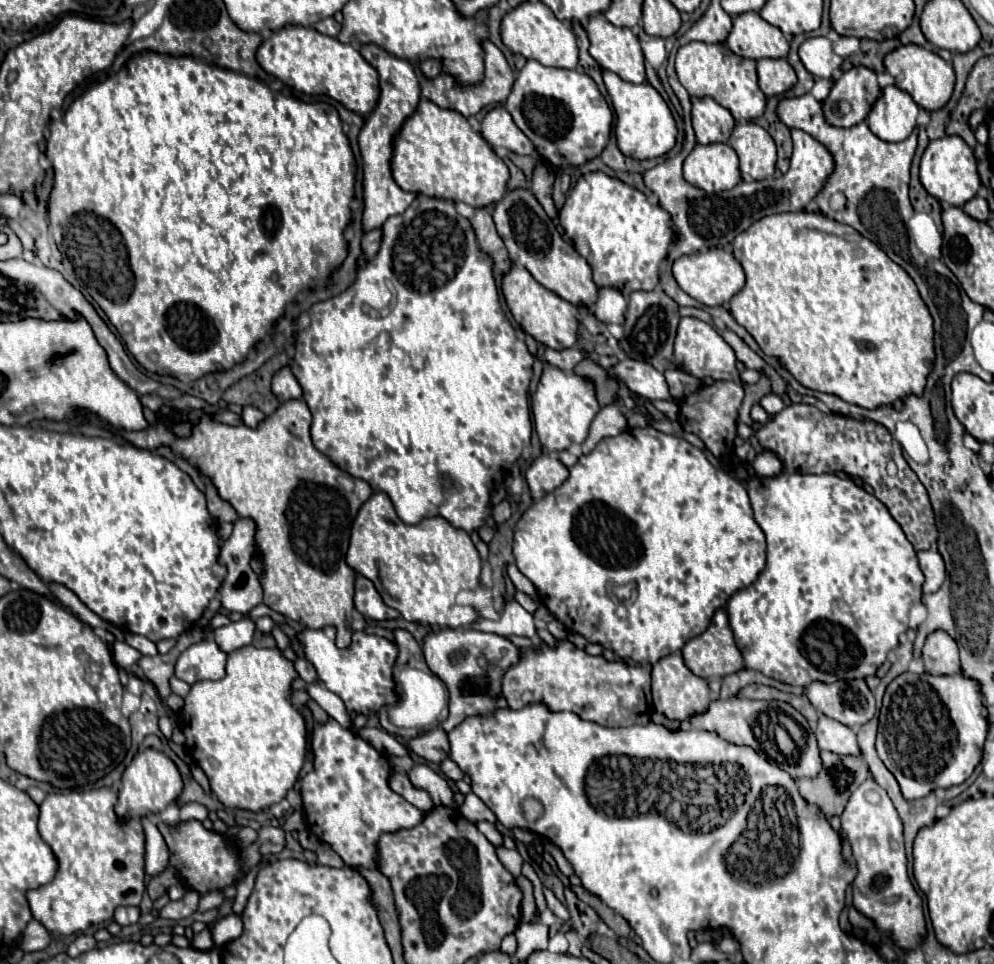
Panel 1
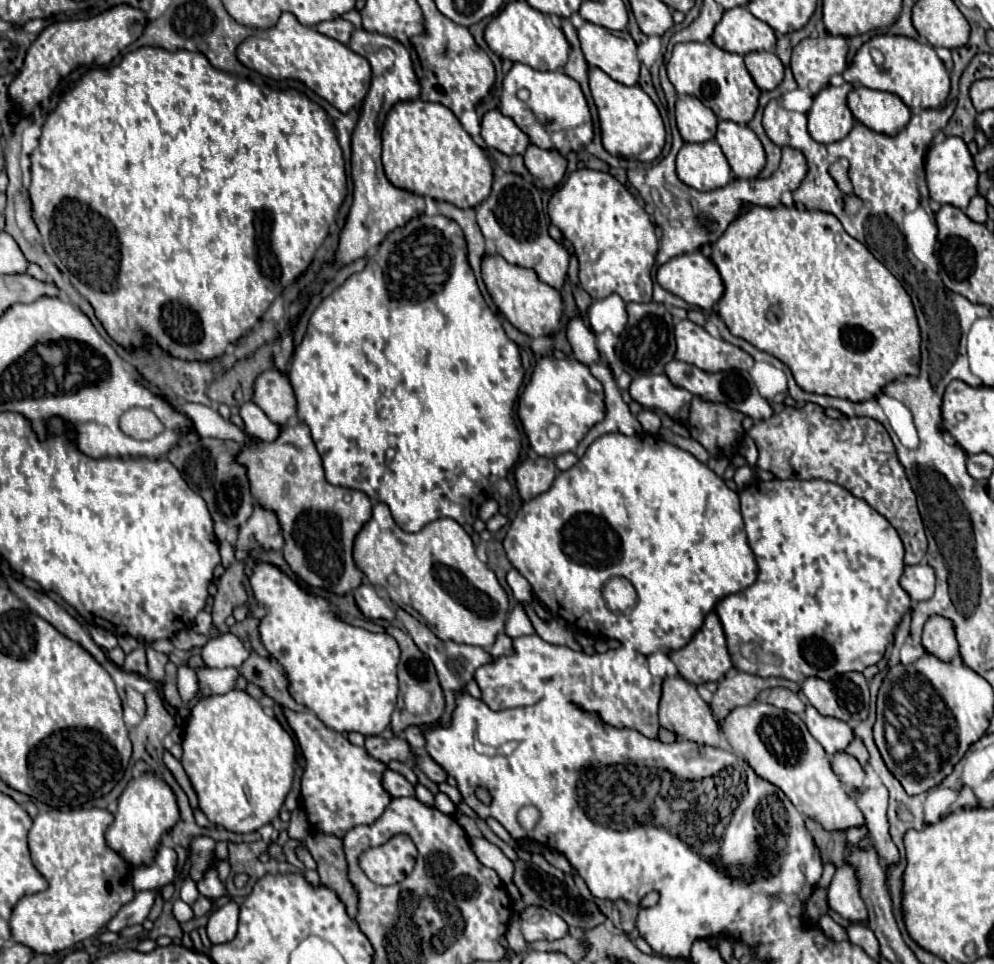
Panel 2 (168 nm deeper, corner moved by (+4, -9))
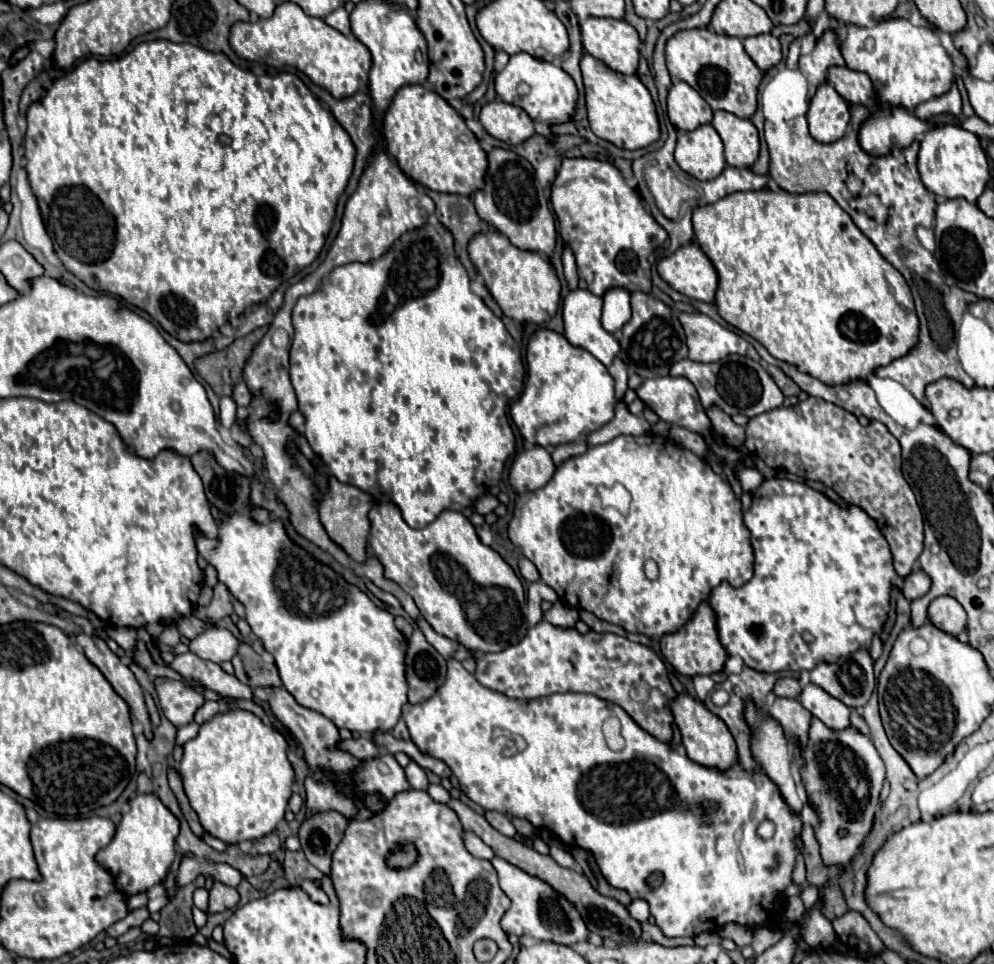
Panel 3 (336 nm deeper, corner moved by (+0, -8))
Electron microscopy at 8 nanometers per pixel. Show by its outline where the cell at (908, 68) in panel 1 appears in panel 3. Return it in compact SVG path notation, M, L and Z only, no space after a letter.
M904 18L884 20L872 28L848 26L842 56L850 70L870 76L882 104L902 106L908 112L926 100L946 94L954 82L954 64L940 46L938 34L930 28L918 28Z

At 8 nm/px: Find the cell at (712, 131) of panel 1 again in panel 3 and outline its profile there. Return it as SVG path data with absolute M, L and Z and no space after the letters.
M676 80L668 94L668 118L684 132L696 130L712 122L712 108L702 100L702 96L686 82Z

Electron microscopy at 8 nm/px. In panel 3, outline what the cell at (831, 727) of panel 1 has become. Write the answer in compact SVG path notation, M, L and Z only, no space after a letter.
M816 684L804 686L798 700L814 718L822 720L828 728L840 732L842 728L850 726L850 714L852 714L850 708L844 706L840 700L832 698L830 694L826 694L820 686Z

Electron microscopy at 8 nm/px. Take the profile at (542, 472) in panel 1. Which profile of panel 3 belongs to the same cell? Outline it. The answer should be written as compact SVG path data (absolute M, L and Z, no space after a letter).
M534 446L516 456L508 480L516 492L528 492L538 490L542 488L542 484L550 482L550 476L554 476L554 472L556 466L550 452L542 446Z

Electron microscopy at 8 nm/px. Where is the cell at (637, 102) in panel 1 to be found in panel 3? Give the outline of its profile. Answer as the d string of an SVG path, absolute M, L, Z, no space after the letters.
M590 54L582 56L580 66L584 76L584 88L586 88L588 120L592 132L598 138L626 150L646 148L660 138L660 122L658 122L652 96L638 76L618 74Z

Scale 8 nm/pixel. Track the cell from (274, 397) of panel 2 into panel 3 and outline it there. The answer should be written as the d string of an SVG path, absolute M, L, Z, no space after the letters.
M240 382L240 384L236 384L232 398L238 406L248 406L254 400L254 392L250 392L250 388L246 388L244 382Z

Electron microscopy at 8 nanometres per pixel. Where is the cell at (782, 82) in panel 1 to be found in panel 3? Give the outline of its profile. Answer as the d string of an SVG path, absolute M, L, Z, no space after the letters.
M762 34L762 36L752 36L744 40L744 50L748 56L754 60L754 64L762 70L768 72L770 68L778 66L782 60L782 50L780 42L772 34Z

